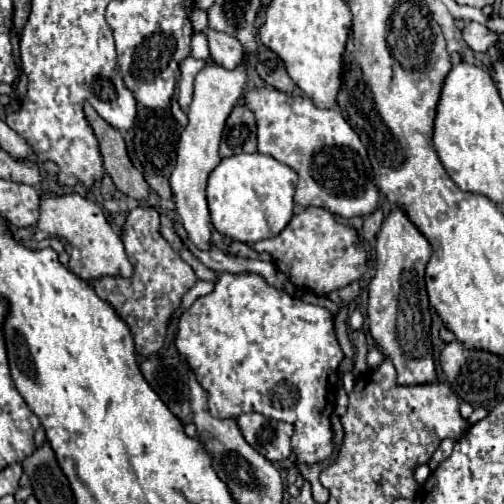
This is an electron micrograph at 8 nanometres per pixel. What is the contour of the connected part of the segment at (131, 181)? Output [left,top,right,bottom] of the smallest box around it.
[84,102,150,202]

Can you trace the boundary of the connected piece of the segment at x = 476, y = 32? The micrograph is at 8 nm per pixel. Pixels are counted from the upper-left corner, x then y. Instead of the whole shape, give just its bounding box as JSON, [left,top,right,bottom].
[462,22,502,52]

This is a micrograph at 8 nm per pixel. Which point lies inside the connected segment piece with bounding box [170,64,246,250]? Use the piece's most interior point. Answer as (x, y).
(216, 91)

